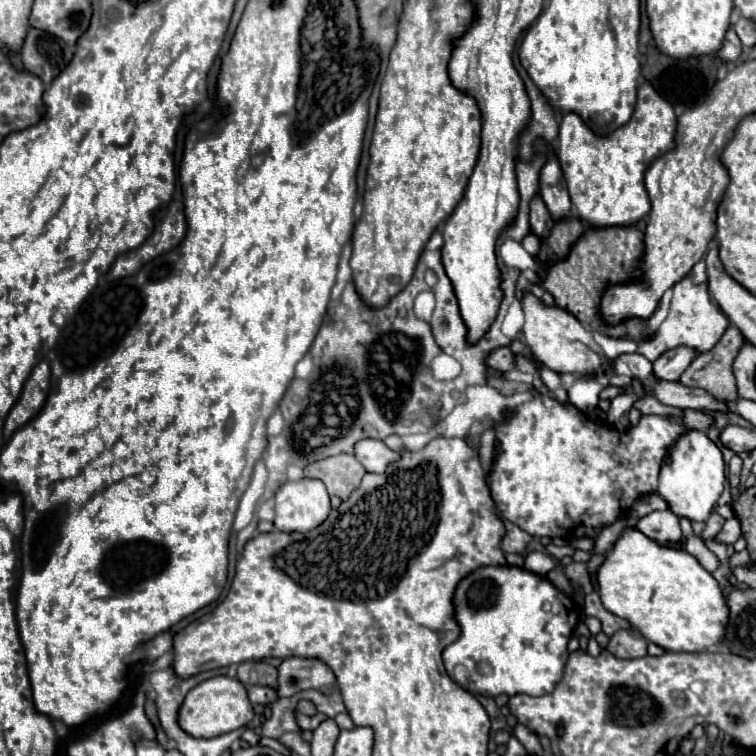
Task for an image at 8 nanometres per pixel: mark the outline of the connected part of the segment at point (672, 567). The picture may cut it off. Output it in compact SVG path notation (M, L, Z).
M625 530L615 542L613 550L607 552L605 562L597 572L597 582L605 608L629 620L629 624L649 642L667 652L705 652L707 646L717 646L725 640L729 606L723 590L711 572L707 572L695 556L681 548L655 544L655 540L647 540L647 536L643 536L639 530Z

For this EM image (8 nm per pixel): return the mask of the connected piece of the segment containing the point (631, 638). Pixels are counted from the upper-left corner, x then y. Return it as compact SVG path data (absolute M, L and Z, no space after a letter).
M617 630L609 638L607 650L619 658L639 658L647 654L647 642L635 630Z

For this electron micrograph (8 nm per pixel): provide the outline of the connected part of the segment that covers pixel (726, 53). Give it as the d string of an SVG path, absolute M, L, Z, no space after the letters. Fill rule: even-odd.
M727 32L725 34L725 40L723 40L723 46L719 48L719 52L715 54L719 60L723 62L737 62L739 56L741 56L741 44L739 44L739 38L735 36L735 32Z

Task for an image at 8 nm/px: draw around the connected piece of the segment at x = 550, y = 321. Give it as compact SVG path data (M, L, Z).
M525 294L521 306L525 312L523 338L543 366L559 374L577 372L581 376L597 376L609 370L609 358L603 354L601 346L593 340L593 334L567 310L561 310L559 306L545 306L533 294Z

